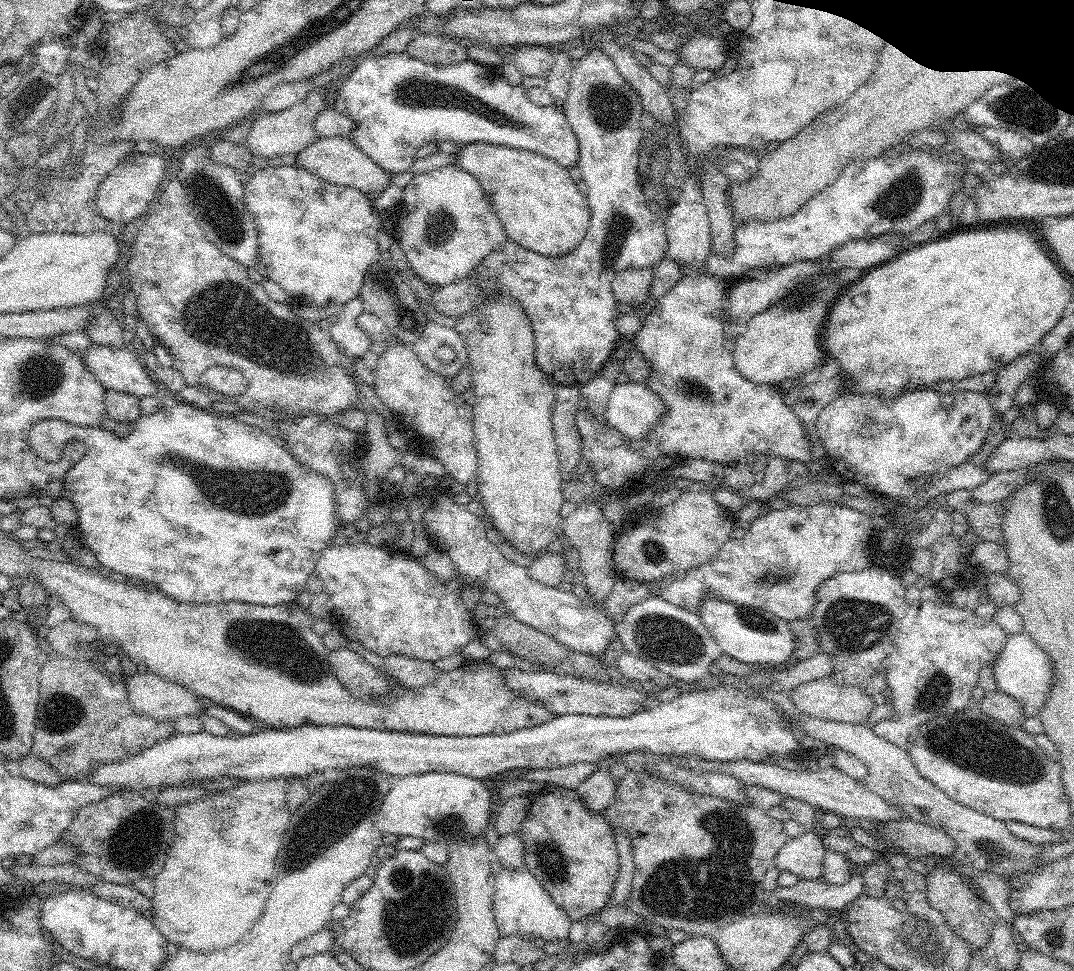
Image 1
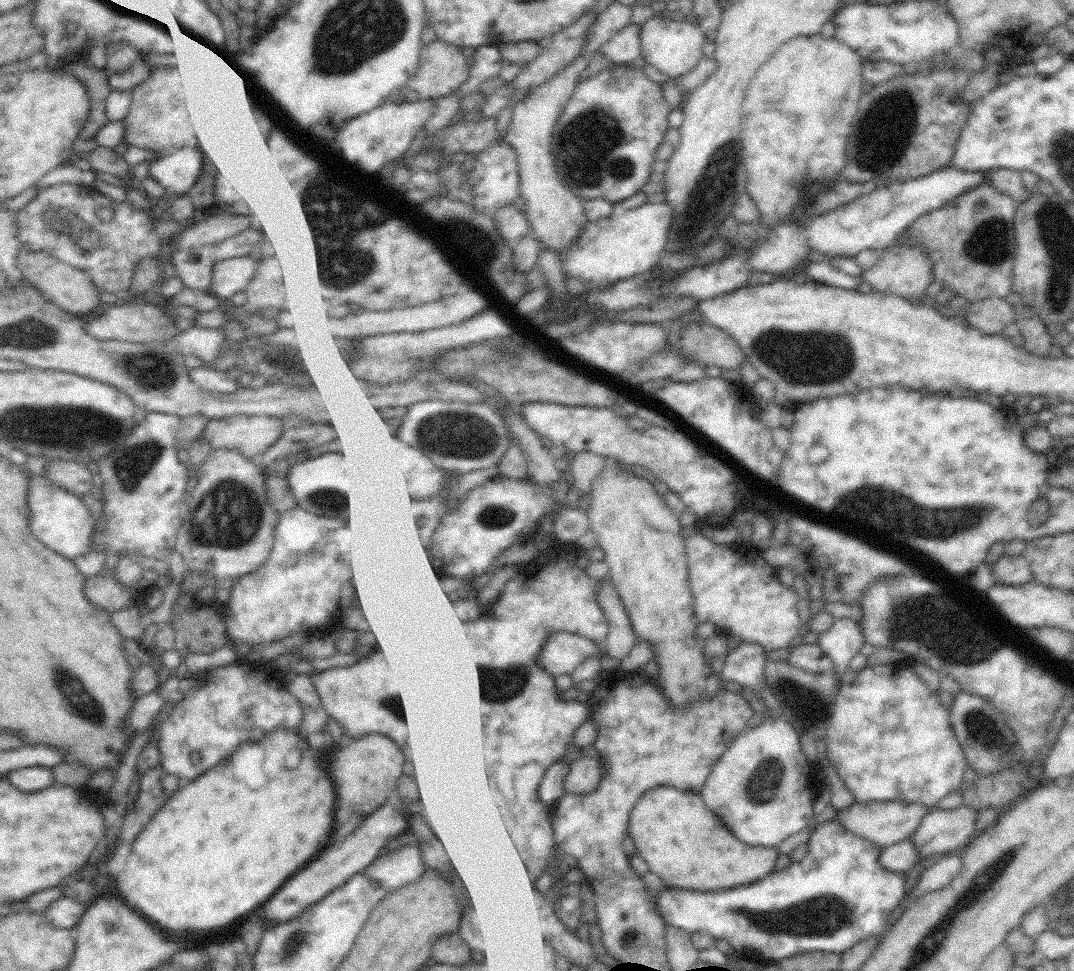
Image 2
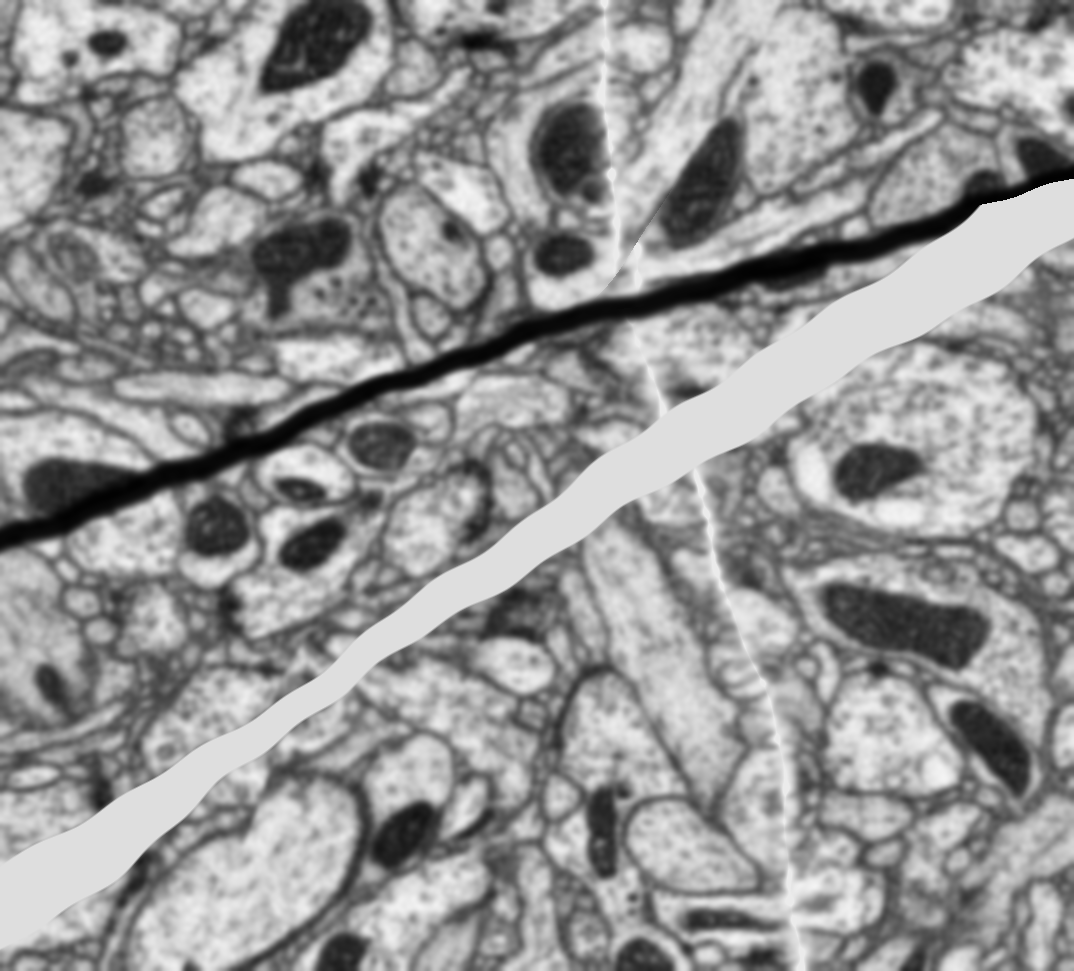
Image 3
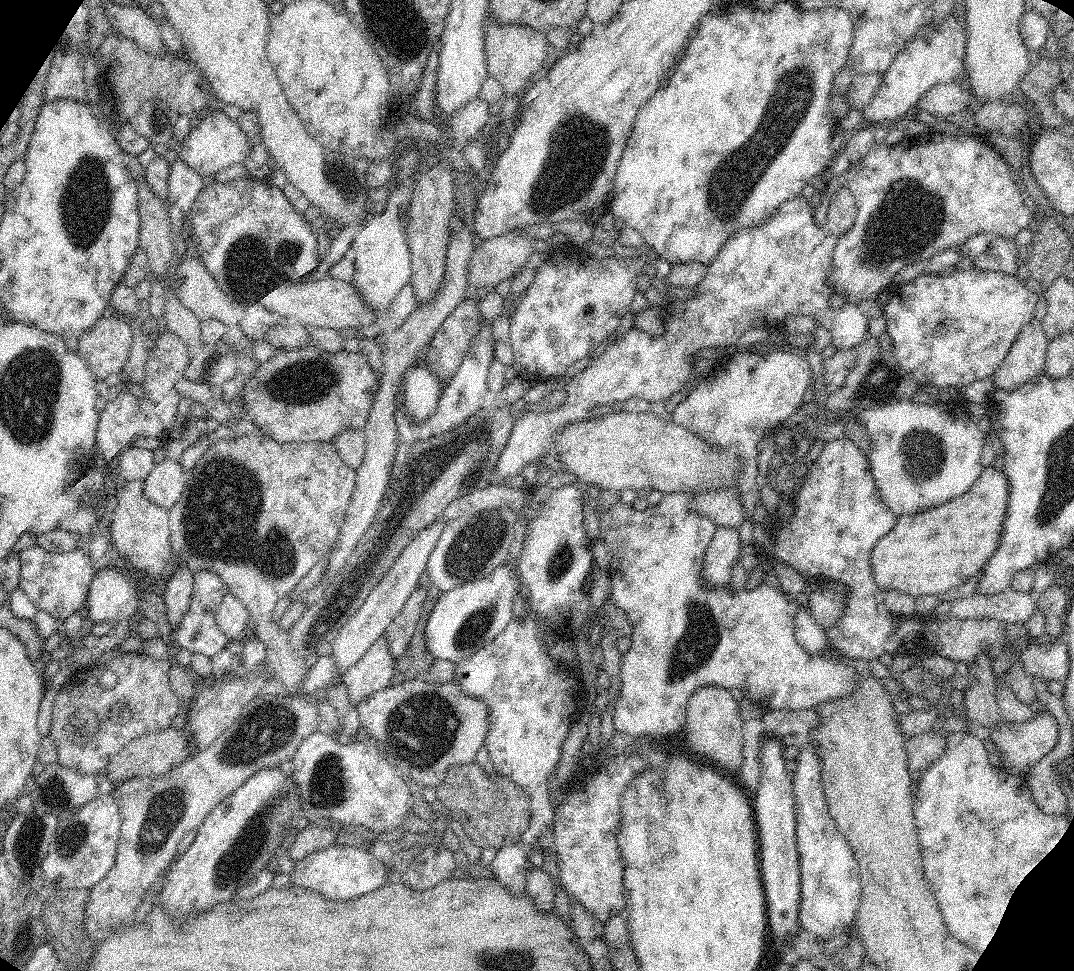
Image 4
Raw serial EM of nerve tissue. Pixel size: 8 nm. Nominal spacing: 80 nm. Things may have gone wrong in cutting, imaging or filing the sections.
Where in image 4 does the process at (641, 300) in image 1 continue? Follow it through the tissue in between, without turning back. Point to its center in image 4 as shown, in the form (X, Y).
(826, 607)

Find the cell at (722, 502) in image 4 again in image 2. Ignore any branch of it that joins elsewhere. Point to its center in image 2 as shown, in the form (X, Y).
(620, 642)

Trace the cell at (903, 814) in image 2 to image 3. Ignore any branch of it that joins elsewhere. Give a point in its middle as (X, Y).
(874, 818)

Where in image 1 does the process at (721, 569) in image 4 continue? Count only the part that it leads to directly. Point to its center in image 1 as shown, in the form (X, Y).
(633, 409)

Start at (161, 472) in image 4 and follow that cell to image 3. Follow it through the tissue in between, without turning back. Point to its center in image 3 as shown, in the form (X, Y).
(271, 180)

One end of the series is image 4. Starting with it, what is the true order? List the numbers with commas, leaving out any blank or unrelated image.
4, 2, 1, 3

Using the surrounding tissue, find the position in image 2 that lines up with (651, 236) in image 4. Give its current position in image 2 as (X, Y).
(795, 462)

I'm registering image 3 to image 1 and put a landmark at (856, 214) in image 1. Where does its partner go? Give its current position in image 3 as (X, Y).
(379, 929)

